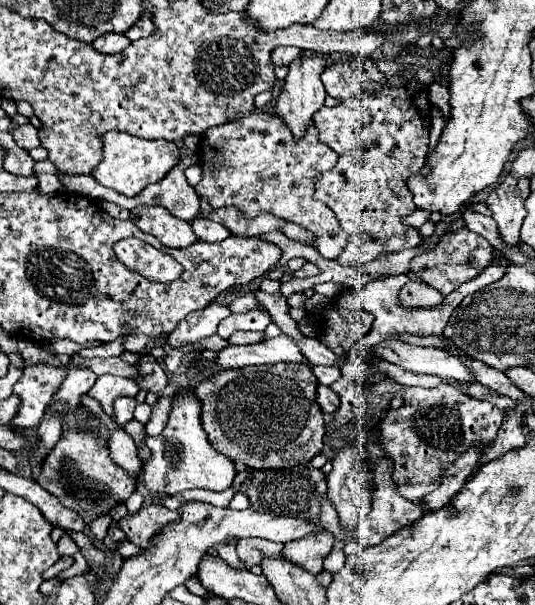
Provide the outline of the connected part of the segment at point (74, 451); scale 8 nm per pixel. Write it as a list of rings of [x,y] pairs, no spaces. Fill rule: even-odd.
[[[97,430],[63,434],[51,454],[45,458],[37,482],[41,484],[41,488],[57,496],[67,508],[79,512],[85,522],[93,522],[101,514],[109,512],[111,506],[125,502],[137,486],[135,478],[131,478],[125,470],[113,464],[113,460],[109,458],[109,450],[97,438]]]

